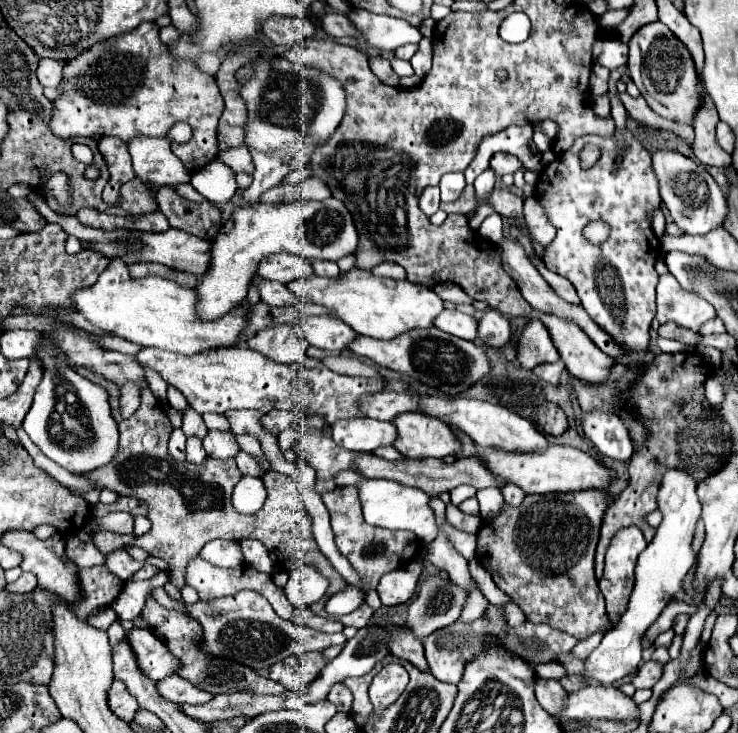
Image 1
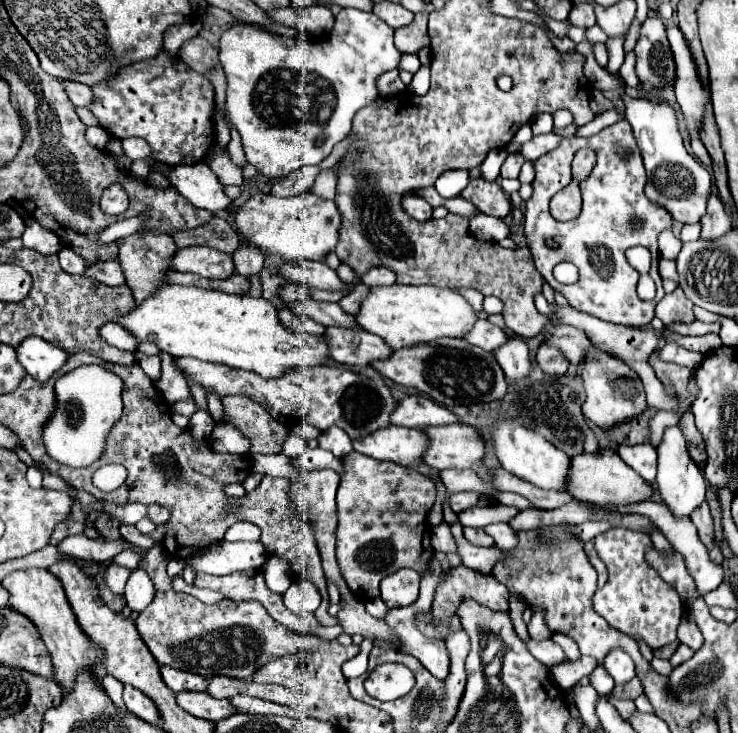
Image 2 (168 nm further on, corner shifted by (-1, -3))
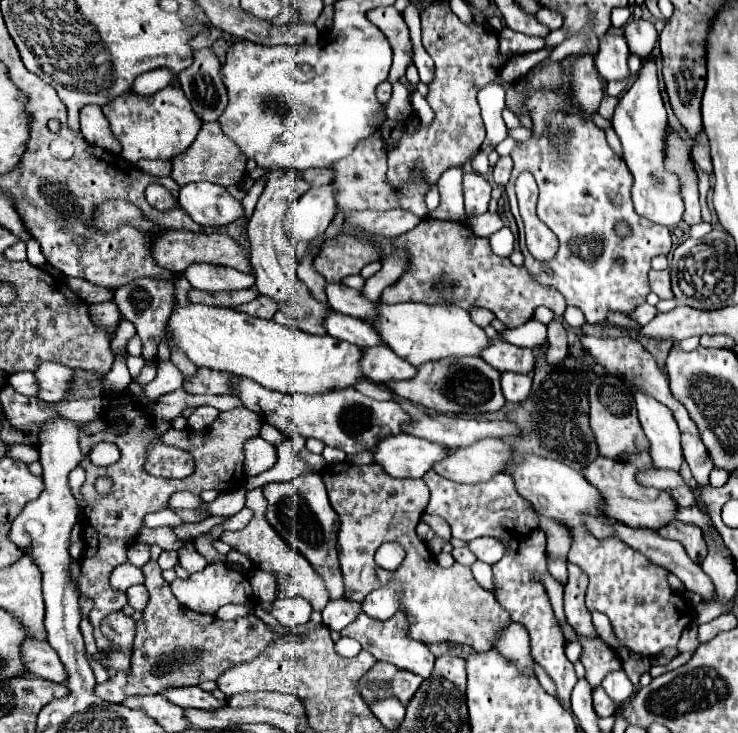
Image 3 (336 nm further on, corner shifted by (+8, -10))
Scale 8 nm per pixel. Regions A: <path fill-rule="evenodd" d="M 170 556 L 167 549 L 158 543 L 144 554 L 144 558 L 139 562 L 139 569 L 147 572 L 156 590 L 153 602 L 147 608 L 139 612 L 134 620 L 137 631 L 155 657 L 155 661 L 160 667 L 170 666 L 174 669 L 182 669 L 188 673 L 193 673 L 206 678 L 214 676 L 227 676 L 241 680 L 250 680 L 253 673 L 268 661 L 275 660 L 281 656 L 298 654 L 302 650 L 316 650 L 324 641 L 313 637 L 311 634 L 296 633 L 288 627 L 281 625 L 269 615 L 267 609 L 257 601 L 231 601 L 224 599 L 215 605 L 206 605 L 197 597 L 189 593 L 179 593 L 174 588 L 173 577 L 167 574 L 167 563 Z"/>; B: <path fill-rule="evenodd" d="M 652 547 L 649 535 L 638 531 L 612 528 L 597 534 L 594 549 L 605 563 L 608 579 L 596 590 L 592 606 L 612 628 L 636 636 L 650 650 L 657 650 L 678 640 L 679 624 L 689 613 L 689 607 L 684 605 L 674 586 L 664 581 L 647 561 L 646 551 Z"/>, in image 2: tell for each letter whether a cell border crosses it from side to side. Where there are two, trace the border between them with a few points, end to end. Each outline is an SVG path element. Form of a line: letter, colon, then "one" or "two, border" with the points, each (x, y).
A: one
B: one

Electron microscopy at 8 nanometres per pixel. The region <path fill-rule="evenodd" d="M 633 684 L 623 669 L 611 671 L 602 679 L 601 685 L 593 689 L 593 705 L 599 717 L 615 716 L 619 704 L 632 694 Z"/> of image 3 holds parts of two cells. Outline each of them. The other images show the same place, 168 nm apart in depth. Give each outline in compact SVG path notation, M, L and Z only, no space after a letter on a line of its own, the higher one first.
M623 669L611 671L602 679L602 688L618 705L627 700L633 691L633 684Z
M602 685L593 689L593 705L599 717L615 716L618 710L620 710L618 703L614 702L614 700L606 694Z

